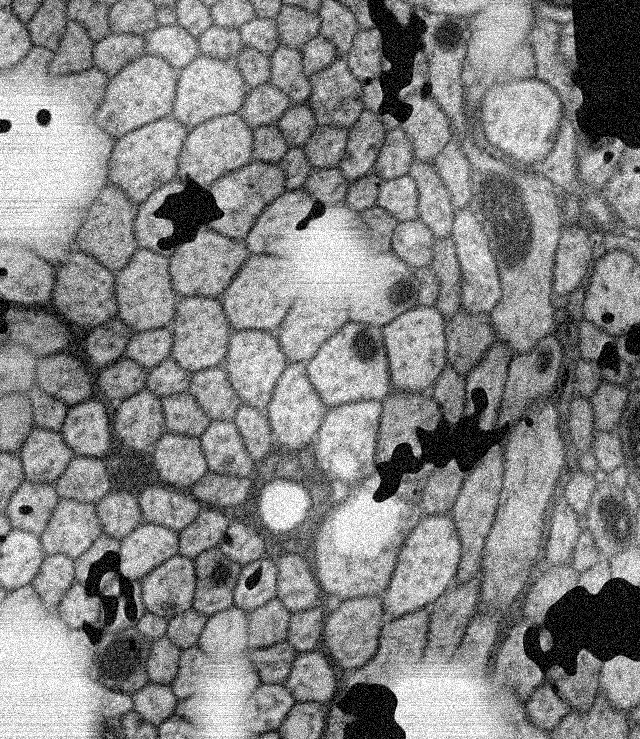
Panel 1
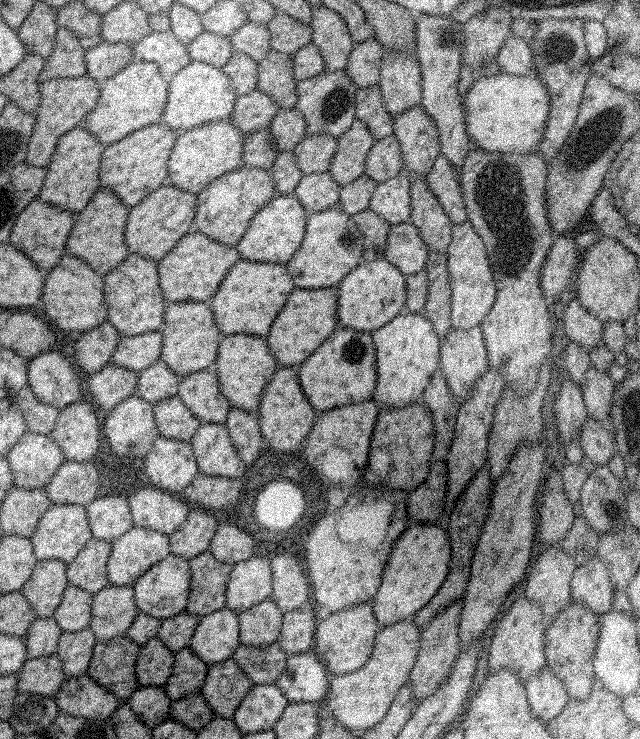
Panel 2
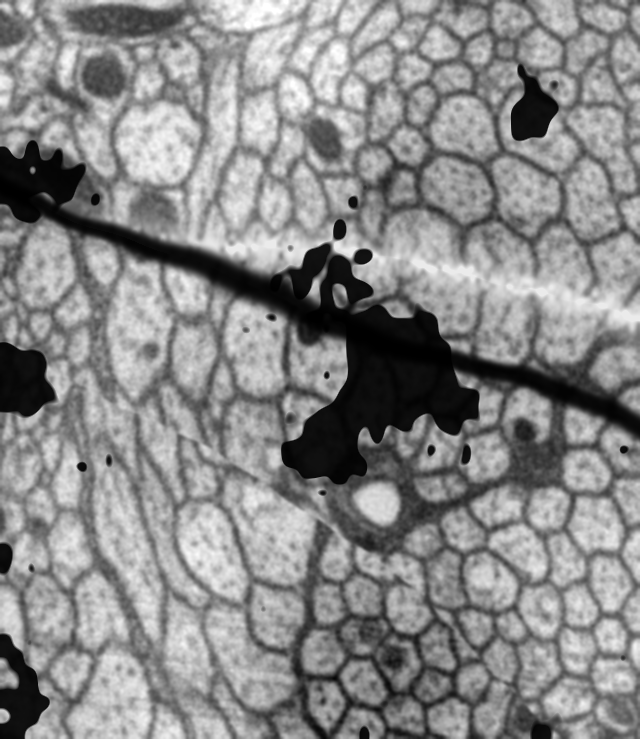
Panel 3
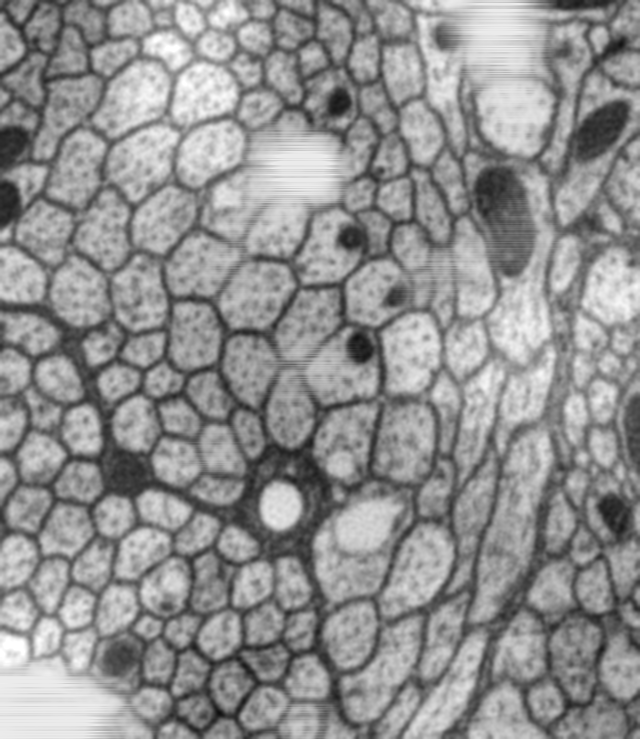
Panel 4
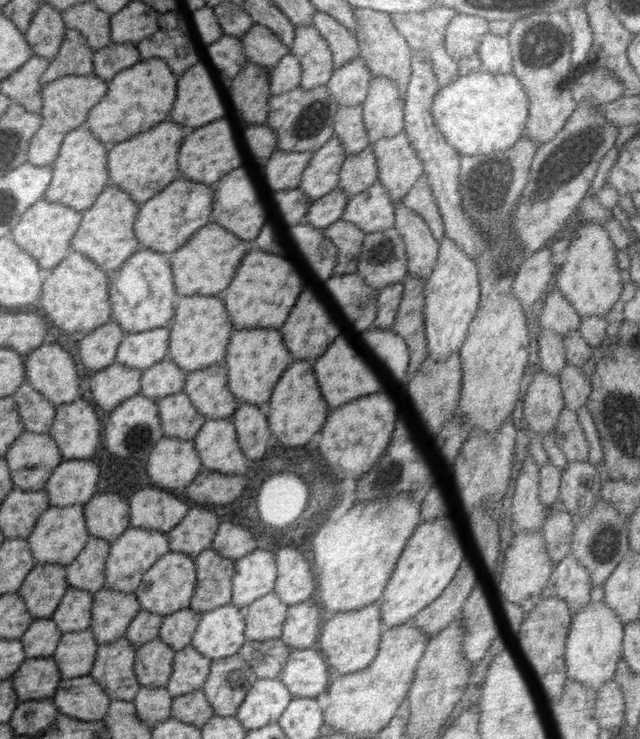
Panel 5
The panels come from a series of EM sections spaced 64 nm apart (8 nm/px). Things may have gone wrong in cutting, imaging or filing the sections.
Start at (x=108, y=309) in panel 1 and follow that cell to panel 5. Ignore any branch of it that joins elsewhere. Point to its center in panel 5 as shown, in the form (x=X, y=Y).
(x=74, y=295)

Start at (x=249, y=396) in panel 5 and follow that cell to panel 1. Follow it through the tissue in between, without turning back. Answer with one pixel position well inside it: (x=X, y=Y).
(x=255, y=361)

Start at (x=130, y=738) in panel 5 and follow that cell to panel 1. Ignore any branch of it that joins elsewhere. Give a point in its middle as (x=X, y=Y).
(x=142, y=737)

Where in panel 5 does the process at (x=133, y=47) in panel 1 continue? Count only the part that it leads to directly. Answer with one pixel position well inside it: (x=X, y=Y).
(x=108, y=61)

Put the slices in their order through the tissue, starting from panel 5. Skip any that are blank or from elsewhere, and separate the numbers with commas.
5, 3, 2, 4, 1

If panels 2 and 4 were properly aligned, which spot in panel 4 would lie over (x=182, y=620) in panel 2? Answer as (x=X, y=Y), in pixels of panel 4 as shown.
(x=182, y=620)

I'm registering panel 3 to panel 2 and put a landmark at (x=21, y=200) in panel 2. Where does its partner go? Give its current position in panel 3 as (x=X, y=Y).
(x=637, y=227)

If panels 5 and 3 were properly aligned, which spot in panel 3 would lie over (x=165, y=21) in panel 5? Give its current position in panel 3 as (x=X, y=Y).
(x=512, y=53)

